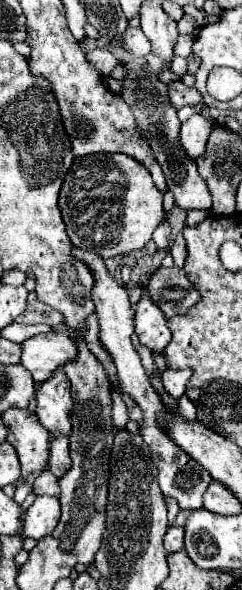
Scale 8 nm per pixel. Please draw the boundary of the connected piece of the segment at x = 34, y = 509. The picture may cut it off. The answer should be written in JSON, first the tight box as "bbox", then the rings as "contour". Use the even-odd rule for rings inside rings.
{"bbox":[24,495,60,539],"contour":[[[40,495],[26,511],[24,533],[32,539],[42,539],[54,531],[60,519],[60,503],[56,497]]]}

